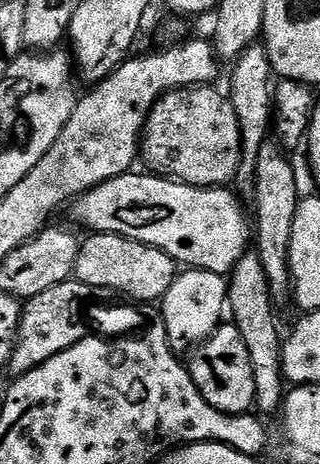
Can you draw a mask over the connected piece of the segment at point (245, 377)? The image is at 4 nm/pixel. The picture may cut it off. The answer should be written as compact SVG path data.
M222 324L205 342L191 351L186 365L198 392L214 408L223 414L246 414L256 405L254 372L250 364L250 352L246 352L246 340L235 324Z

